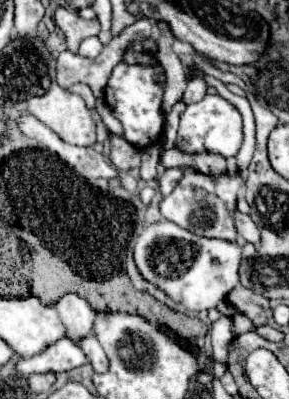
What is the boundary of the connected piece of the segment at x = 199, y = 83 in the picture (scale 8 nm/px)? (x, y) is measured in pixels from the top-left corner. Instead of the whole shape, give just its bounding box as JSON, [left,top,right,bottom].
[183,67,207,105]

